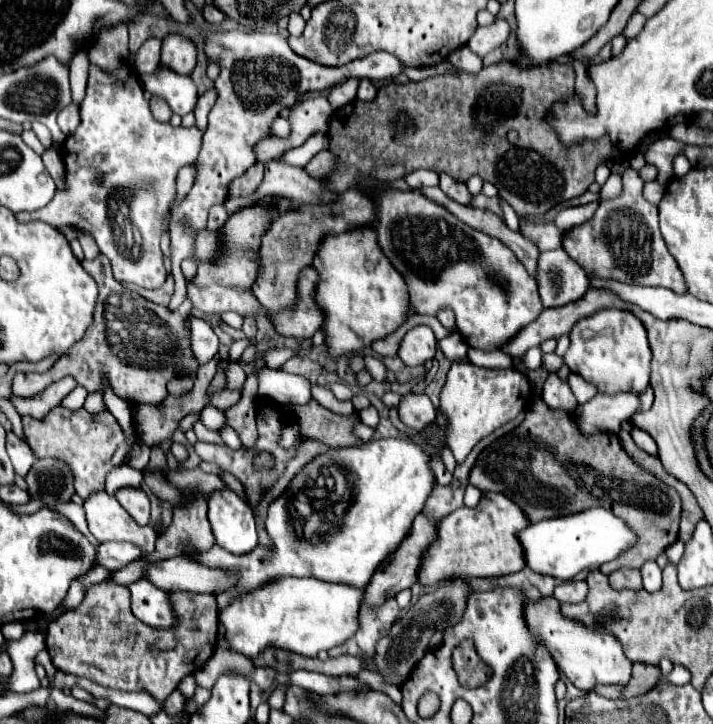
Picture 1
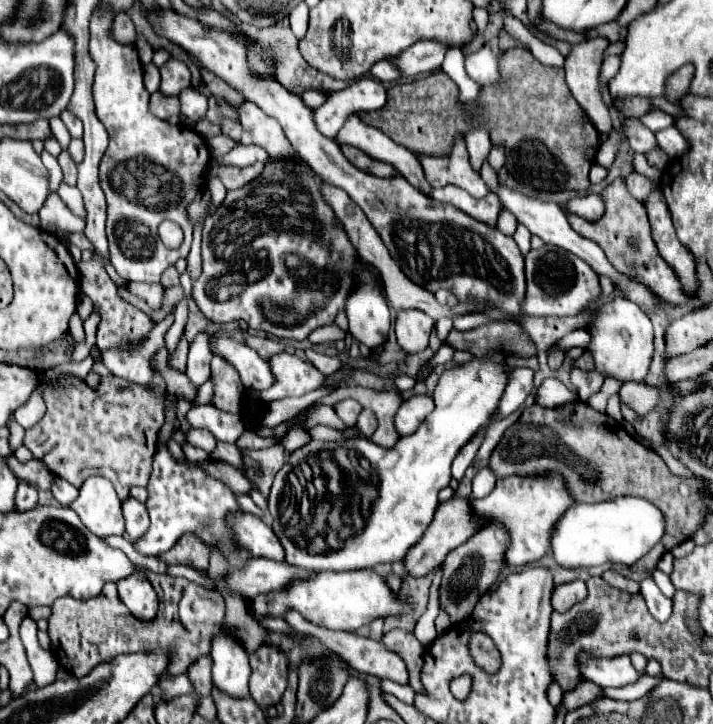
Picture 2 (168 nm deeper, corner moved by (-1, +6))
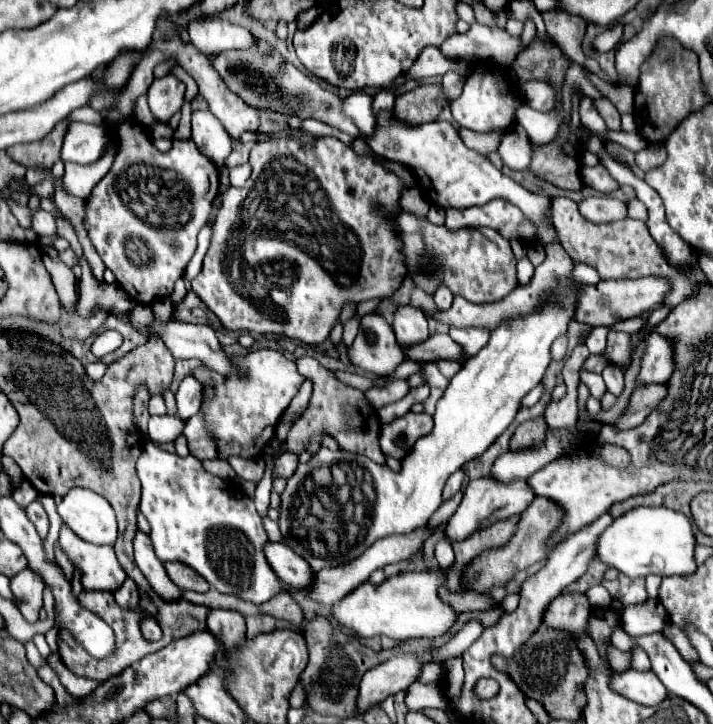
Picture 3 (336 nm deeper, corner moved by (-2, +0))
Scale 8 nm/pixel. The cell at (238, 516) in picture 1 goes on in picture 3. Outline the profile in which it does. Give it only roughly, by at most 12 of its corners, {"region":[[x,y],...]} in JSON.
{"region":[[269,542],[265,554],[283,584],[311,588],[313,568],[289,546]]}

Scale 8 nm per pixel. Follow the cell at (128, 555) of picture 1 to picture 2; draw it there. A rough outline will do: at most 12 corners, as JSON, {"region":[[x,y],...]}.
{"region":[[154,454],[150,528],[136,552],[158,556],[184,532],[242,568],[248,552],[224,518],[240,508],[224,482]]}

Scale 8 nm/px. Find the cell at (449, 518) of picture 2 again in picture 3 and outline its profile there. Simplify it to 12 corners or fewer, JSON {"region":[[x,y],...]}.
{"region":[[471,480],[445,526],[455,542],[535,498],[527,480]]}

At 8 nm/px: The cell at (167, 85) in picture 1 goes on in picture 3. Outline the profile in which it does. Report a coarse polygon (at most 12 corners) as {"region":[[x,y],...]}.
{"region":[[209,110],[193,112],[193,142],[217,166],[231,134]]}

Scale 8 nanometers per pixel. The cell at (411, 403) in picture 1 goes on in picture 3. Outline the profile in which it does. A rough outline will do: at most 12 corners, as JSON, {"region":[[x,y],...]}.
{"region":[[409,412],[381,426],[385,456],[403,460],[429,434],[433,418]]}

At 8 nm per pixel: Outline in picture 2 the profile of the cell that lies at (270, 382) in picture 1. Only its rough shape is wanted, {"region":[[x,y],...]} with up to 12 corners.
{"region":[[212,338],[214,354],[236,366],[246,390],[274,384],[270,364],[244,342]]}

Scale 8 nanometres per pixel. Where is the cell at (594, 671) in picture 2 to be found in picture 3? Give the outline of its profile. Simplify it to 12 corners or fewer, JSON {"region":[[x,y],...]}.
{"region":[[653,670],[613,674],[611,688],[643,706],[669,698]]}

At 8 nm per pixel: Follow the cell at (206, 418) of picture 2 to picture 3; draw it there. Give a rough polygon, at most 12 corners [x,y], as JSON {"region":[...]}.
{"region":[[151,416],[149,436],[155,442],[173,442],[183,434],[175,416]]}

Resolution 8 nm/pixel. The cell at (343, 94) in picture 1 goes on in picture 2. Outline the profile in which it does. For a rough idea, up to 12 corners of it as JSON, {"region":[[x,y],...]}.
{"region":[[306,90],[302,94],[306,106],[318,108],[328,100],[322,92]]}

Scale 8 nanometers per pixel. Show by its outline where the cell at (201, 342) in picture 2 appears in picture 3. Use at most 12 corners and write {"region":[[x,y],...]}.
{"region":[[191,374],[175,392],[177,418],[199,412],[201,386]]}

